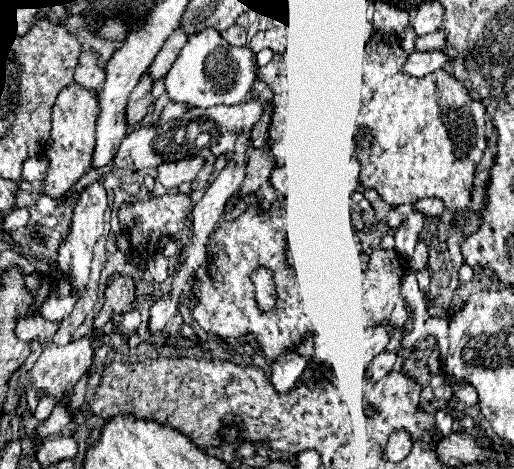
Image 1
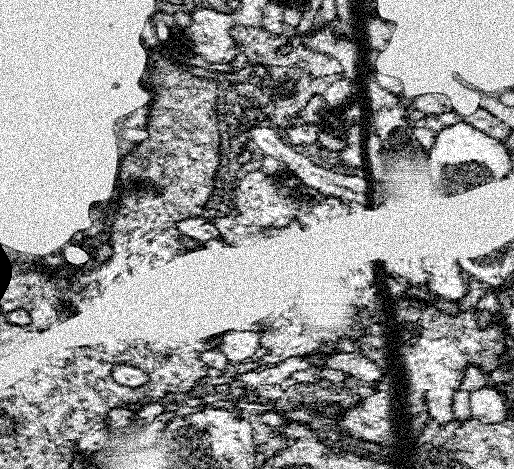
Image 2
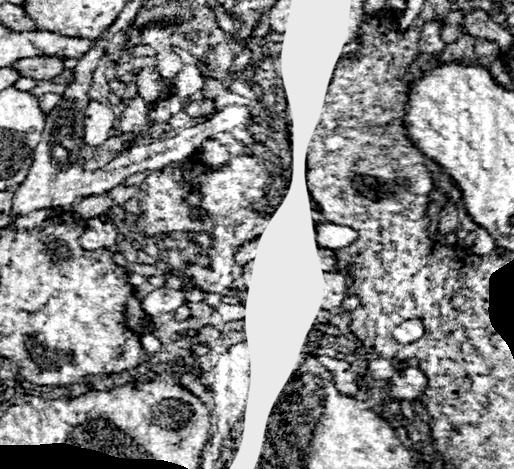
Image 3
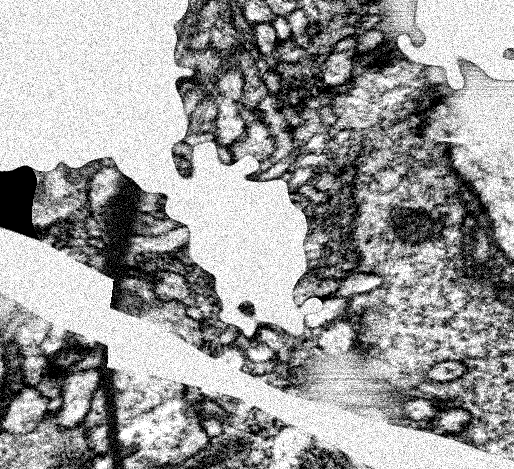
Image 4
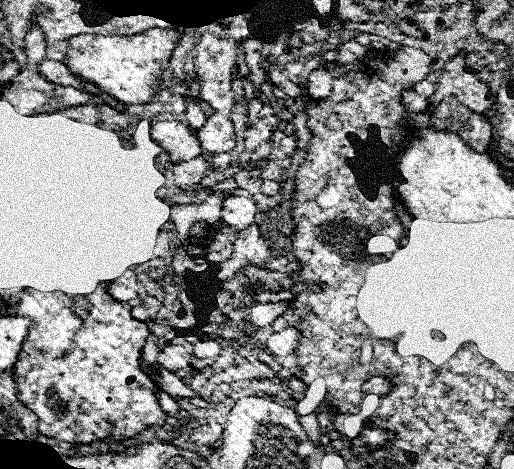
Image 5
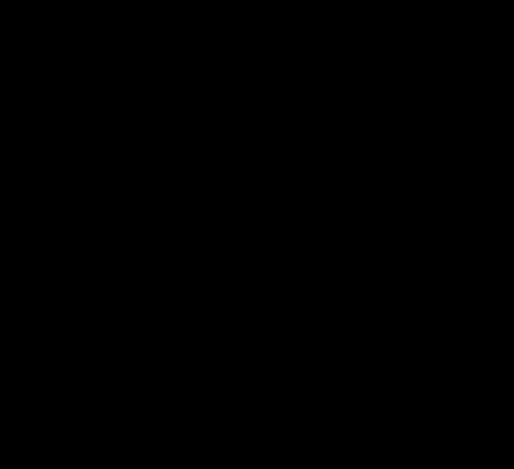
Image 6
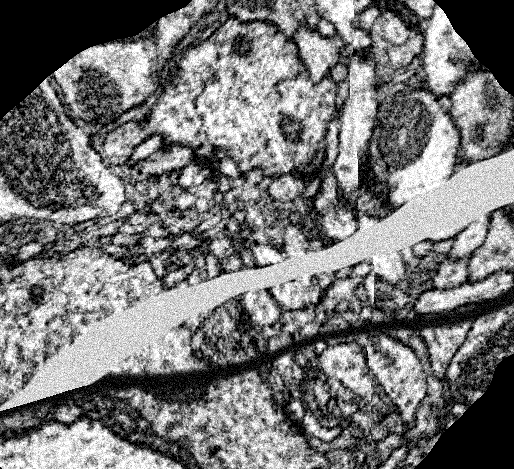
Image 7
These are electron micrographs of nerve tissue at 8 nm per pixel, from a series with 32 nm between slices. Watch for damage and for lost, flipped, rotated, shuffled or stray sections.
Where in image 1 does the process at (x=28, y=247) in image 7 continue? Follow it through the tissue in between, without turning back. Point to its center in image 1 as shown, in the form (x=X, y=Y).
(x=444, y=420)

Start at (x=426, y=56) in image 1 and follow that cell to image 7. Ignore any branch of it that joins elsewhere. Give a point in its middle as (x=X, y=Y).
(x=318, y=55)

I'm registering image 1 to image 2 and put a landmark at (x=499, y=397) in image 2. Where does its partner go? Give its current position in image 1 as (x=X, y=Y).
(x=417, y=9)

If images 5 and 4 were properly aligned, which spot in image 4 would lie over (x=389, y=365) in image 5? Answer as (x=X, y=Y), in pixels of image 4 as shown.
(x=456, y=350)

